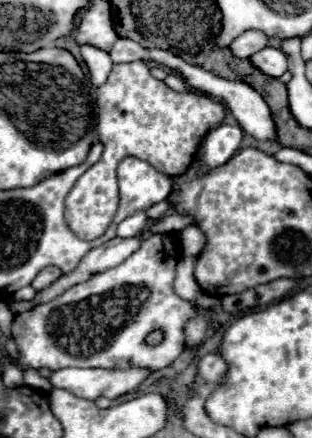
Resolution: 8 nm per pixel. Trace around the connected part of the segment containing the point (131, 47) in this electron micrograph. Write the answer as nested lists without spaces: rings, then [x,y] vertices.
[[[120,38],[114,48],[110,50],[110,58],[114,62],[136,62],[136,60],[156,60],[156,52],[148,52],[144,48],[140,48],[140,44],[136,44],[134,40],[128,38]]]

